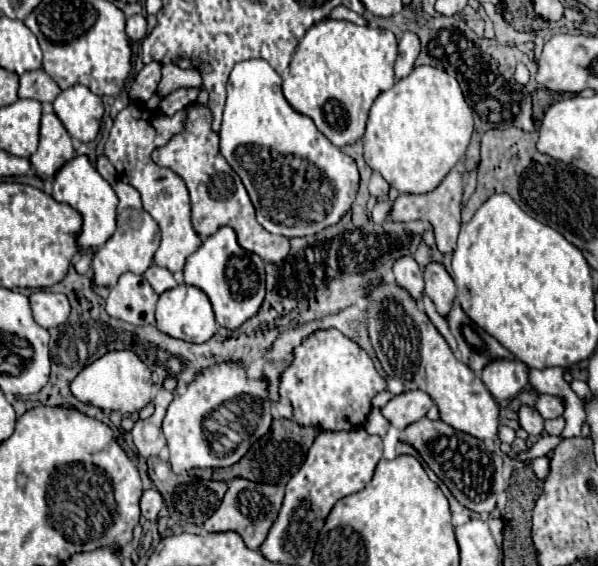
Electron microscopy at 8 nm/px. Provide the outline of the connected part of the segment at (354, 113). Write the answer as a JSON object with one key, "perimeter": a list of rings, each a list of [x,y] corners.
{"perimeter":[[[322,20],[318,24],[314,24],[310,30],[306,30],[304,38],[300,40],[288,74],[282,76],[282,90],[284,90],[284,98],[288,100],[288,104],[314,120],[316,128],[336,146],[336,148],[344,148],[348,144],[358,142],[364,136],[364,128],[366,128],[366,120],[368,120],[368,110],[372,106],[372,102],[376,100],[376,96],[382,90],[388,90],[394,86],[394,60],[396,60],[396,36],[390,30],[382,30],[382,28],[370,28],[370,26],[356,26],[348,20]]]}

